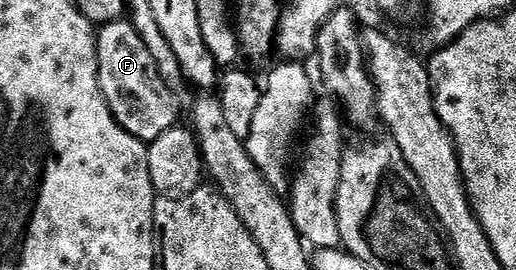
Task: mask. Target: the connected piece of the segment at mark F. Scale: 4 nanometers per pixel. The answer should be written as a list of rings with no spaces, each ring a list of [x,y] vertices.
[[[122,19],[107,23],[96,30],[99,55],[99,87],[115,115],[115,119],[131,135],[146,143],[159,139],[163,131],[178,124],[177,96],[163,83],[163,75],[151,59],[151,51],[139,39],[132,20]]]

